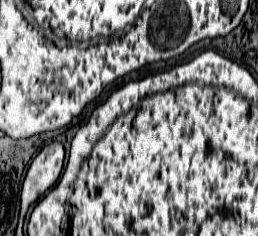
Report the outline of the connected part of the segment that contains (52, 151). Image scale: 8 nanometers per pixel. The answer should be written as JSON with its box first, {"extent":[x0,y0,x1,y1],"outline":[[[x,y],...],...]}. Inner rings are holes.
{"extent":[21,142,65,202],"outline":[[[51,142],[31,160],[23,180],[21,202],[37,202],[47,190],[55,186],[61,176],[65,160],[65,148],[61,142]]]}

